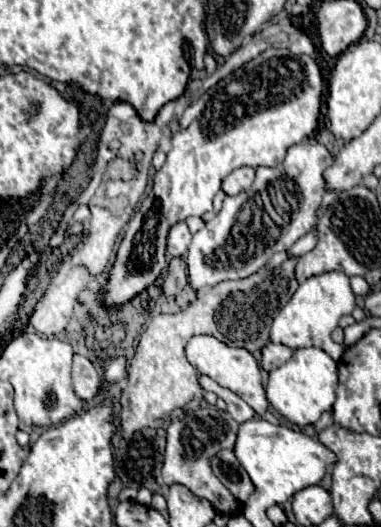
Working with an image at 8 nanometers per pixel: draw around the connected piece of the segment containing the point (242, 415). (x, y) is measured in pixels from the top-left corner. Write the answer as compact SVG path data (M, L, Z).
M201 376L199 382L201 382L203 388L211 388L219 398L223 398L223 400L227 402L227 410L229 410L229 414L231 414L231 418L233 418L235 422L243 424L243 422L249 422L249 420L255 418L253 408L251 408L249 404L245 404L245 402L243 402L237 394L233 394L231 390L221 388L217 382L213 382L213 380L207 378L207 376Z

